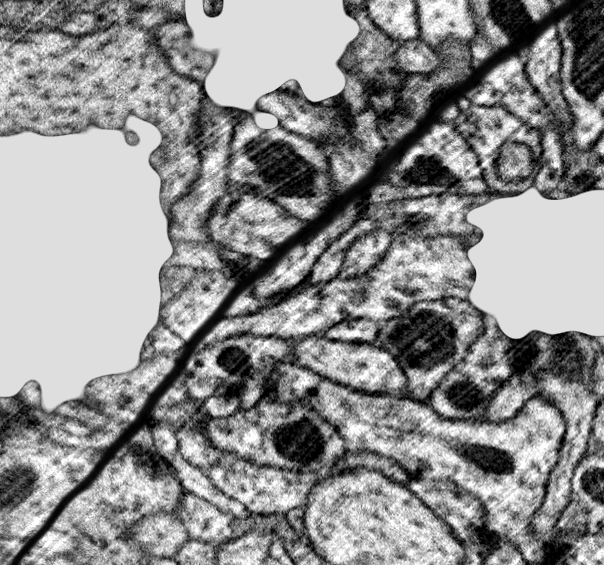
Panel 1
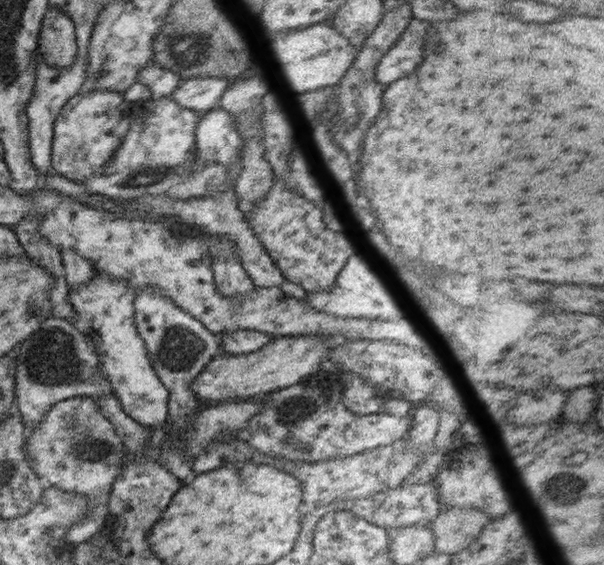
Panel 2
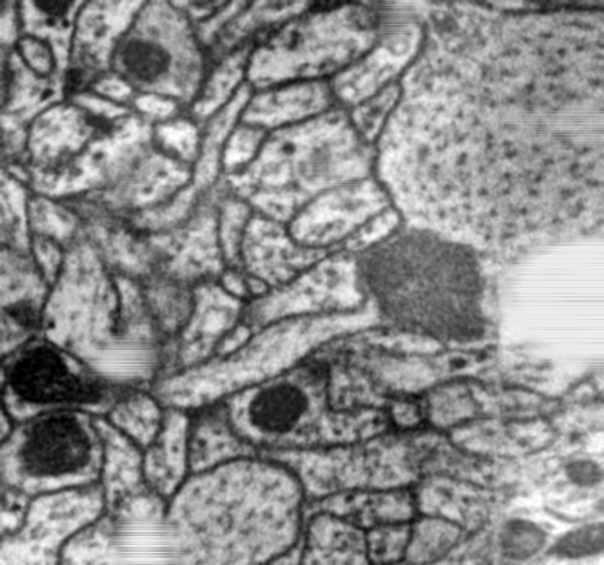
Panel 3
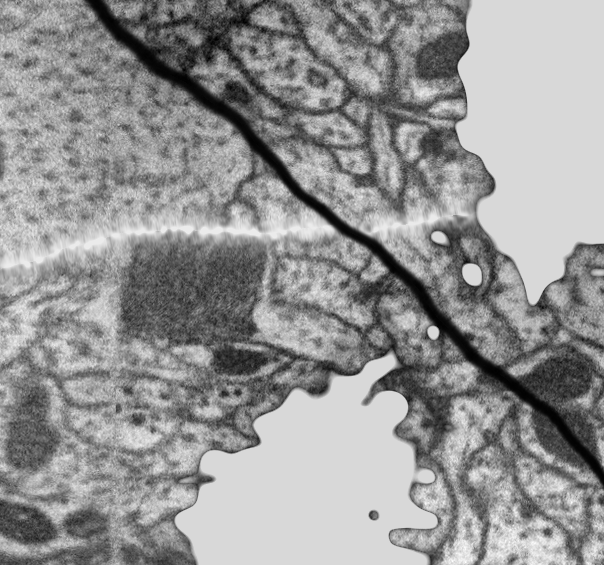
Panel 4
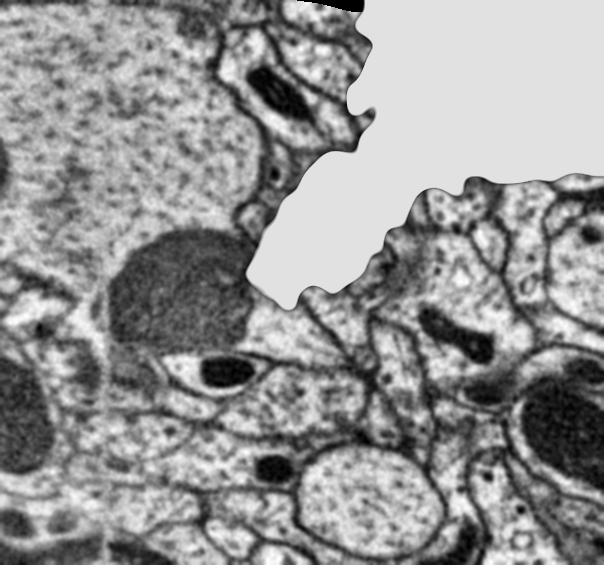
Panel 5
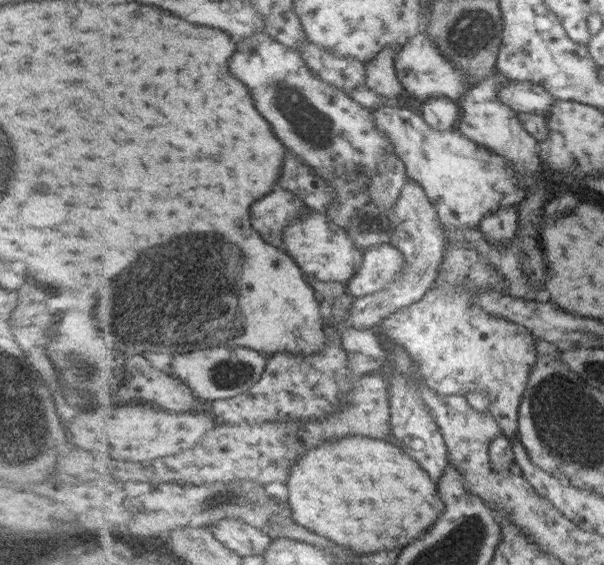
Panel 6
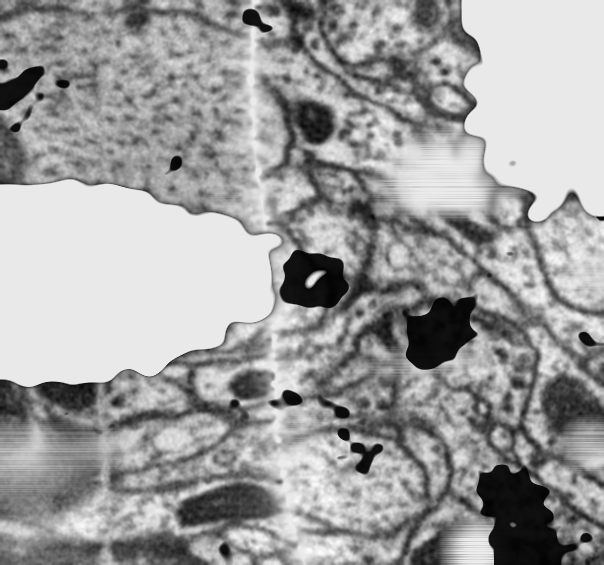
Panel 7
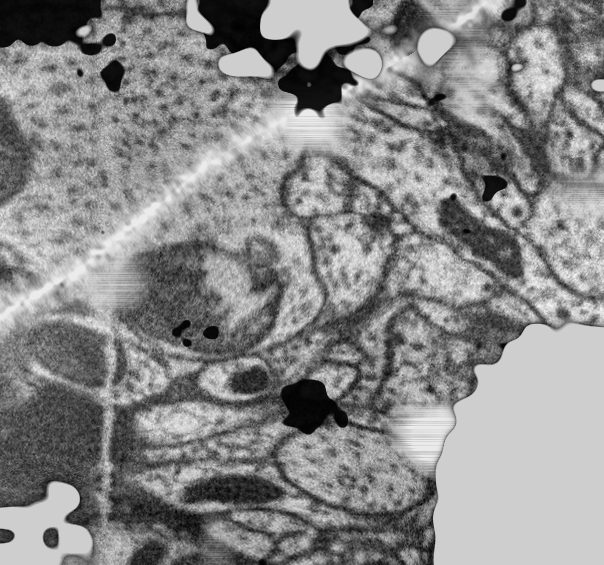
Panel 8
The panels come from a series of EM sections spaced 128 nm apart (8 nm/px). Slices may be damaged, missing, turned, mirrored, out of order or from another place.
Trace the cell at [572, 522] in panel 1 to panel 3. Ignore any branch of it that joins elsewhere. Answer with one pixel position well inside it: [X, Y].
[4, 509]

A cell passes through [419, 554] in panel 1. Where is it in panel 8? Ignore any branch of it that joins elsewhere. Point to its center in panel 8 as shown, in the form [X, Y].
[357, 468]

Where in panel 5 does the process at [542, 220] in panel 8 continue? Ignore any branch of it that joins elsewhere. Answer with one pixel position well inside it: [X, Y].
[603, 272]

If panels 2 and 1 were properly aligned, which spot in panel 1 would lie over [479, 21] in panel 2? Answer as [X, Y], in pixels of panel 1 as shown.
[132, 26]

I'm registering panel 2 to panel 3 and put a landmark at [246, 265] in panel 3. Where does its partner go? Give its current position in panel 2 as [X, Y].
[266, 262]

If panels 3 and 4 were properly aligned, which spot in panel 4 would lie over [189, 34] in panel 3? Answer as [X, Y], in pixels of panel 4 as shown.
[391, 39]

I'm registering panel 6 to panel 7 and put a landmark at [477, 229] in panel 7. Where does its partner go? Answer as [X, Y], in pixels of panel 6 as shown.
[479, 237]

